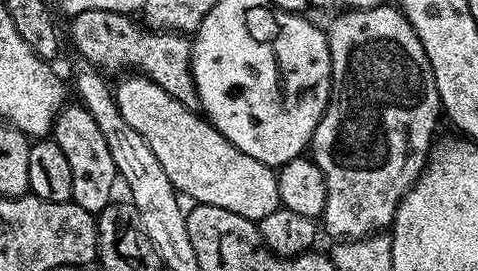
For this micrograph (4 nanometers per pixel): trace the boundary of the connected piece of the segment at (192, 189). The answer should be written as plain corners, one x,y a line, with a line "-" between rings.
134,77
138,78
126,78
116,86
113,91
114,98
118,102
124,120
143,137
179,195
187,194
188,197
195,198
193,200
195,203
224,208
228,212
236,212
251,220
260,220
268,216
268,212
279,209
278,175
271,167
265,166
260,160
252,160
252,156
240,152
240,148
227,142
226,137
205,117
199,116
172,96
168,96
168,92
164,92
164,88
160,88
150,78

